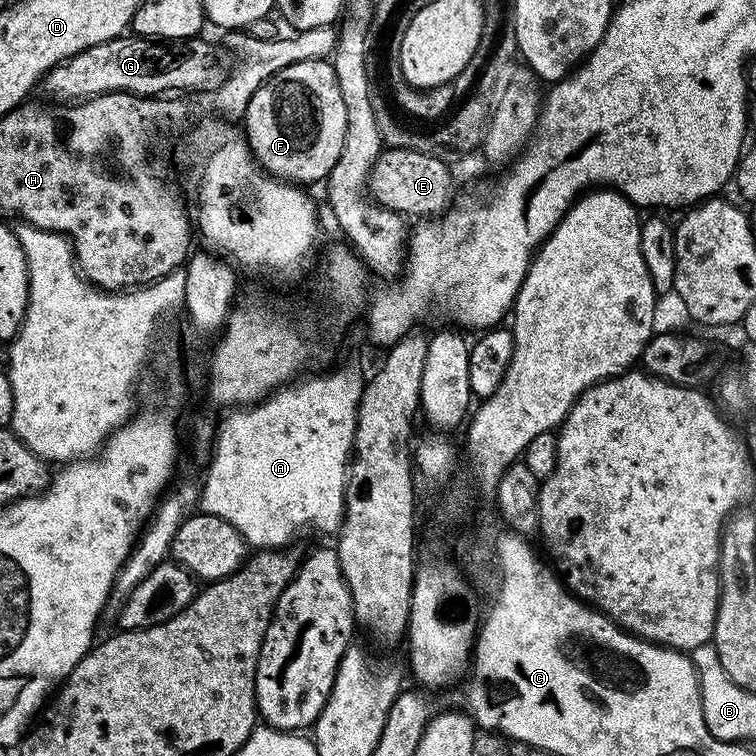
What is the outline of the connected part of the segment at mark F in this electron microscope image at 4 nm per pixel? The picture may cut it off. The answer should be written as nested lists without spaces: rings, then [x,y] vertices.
[[[322,59],[278,70],[250,98],[242,123],[248,149],[265,172],[300,186],[323,181],[338,162],[346,138],[346,102],[342,102],[335,67]]]

